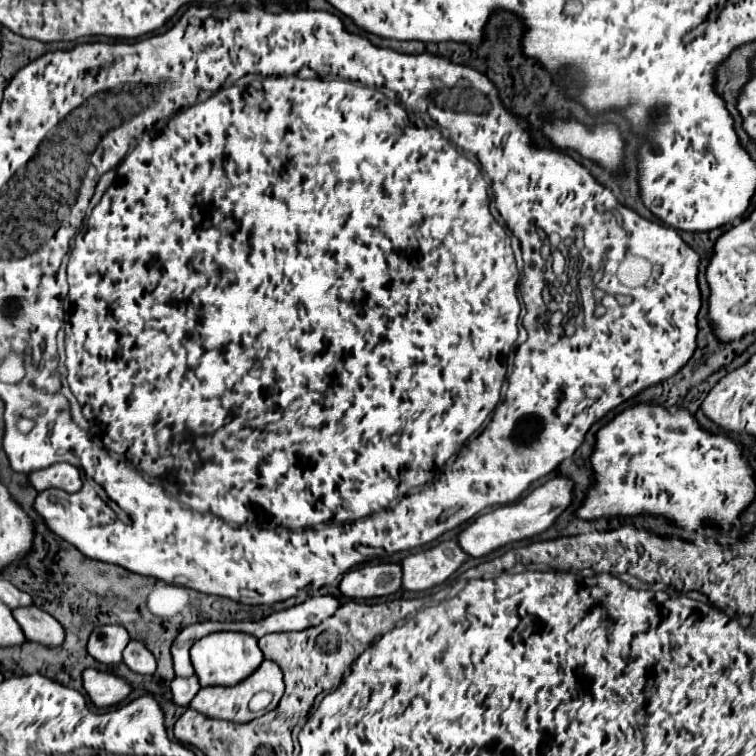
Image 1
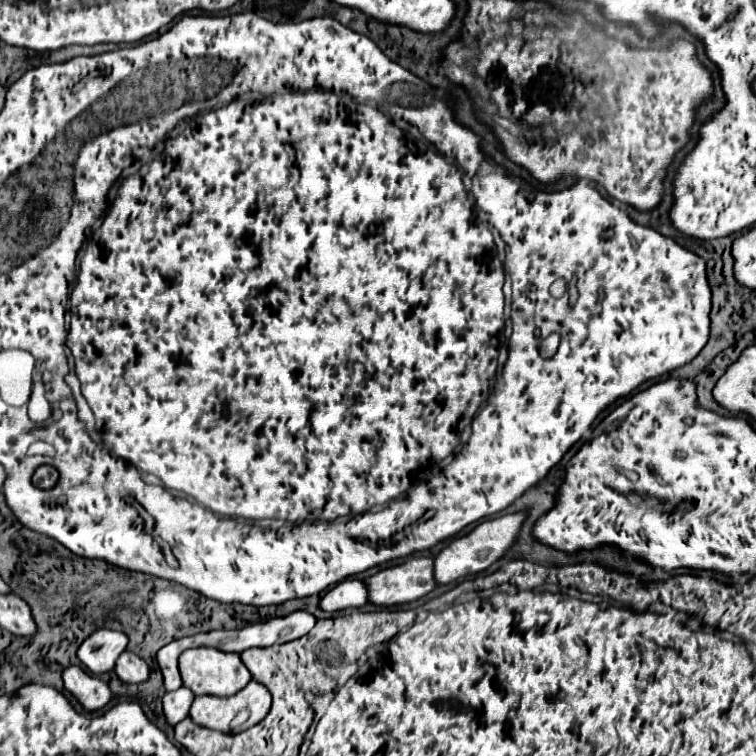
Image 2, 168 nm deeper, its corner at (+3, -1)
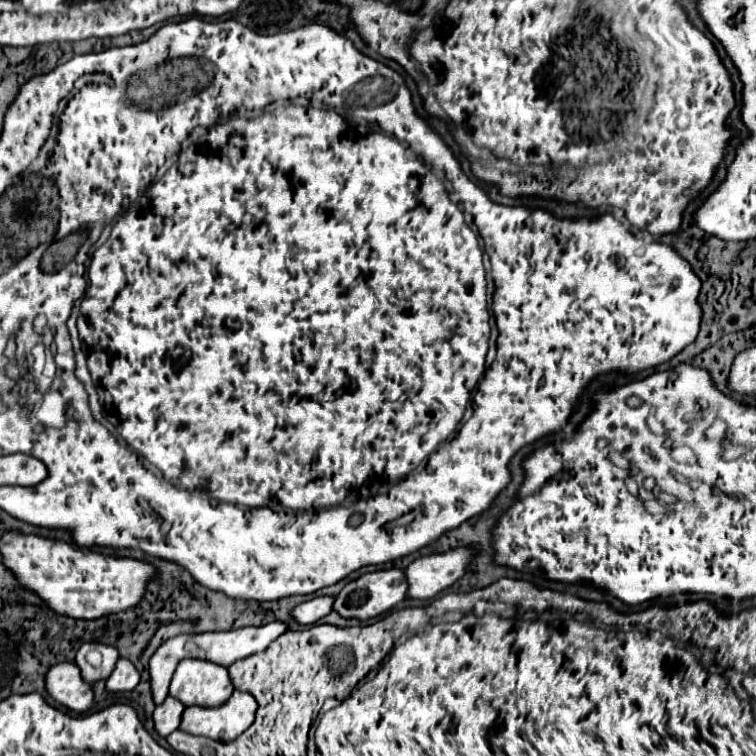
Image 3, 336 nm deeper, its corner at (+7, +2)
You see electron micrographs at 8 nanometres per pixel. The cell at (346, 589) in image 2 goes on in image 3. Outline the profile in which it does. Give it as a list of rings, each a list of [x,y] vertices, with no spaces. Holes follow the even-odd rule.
[[[315,597],[293,609],[293,619],[301,625],[313,625],[333,611],[333,597]]]

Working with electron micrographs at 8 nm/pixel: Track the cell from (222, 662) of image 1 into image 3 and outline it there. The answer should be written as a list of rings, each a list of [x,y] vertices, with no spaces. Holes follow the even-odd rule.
[[[183,659],[173,675],[169,695],[185,703],[185,707],[217,707],[233,693],[225,667],[211,661]]]

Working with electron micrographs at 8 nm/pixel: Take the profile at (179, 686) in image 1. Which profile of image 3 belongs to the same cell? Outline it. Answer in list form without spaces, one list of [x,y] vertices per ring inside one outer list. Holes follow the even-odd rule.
[[[167,697],[159,707],[155,707],[153,711],[153,723],[155,723],[155,731],[165,739],[167,735],[171,735],[171,731],[179,729],[179,721],[181,721],[181,713],[183,713],[183,703],[175,701],[173,697]]]

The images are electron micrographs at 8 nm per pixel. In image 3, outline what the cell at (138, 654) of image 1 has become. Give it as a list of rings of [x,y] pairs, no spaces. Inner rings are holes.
[[[119,659],[113,673],[107,679],[107,691],[121,693],[121,691],[133,691],[139,683],[139,673],[135,665],[127,659]]]

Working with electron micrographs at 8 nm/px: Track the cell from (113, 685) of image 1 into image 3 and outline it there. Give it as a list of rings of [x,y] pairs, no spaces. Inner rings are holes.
[[[59,663],[51,667],[45,677],[45,689],[57,703],[75,713],[87,713],[93,705],[91,685],[83,681],[75,663]]]

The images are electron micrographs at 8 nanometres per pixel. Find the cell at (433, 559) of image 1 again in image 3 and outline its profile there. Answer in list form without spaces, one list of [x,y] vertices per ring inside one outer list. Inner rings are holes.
[[[385,569],[385,571],[373,571],[357,577],[355,581],[349,581],[337,595],[333,603],[333,611],[337,611],[345,619],[359,619],[367,621],[373,617],[379,617],[381,613],[389,611],[393,605],[405,599],[407,593],[407,581],[403,579],[401,569]]]

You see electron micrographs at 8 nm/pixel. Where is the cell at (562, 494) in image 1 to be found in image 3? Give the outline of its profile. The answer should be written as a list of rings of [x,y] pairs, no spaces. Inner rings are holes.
[[[453,549],[447,553],[427,555],[415,559],[405,569],[407,579],[407,599],[429,601],[435,599],[441,591],[449,589],[457,579],[463,577],[467,563],[475,555],[475,549]]]

